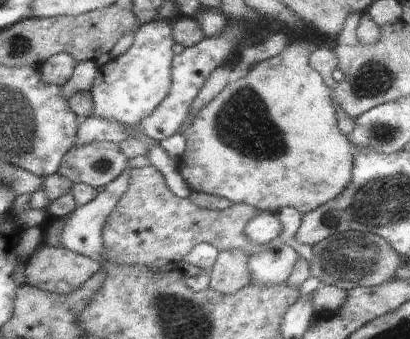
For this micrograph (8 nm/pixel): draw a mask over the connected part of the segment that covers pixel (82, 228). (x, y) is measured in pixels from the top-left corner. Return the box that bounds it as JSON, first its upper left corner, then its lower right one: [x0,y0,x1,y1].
[61,167,131,263]

